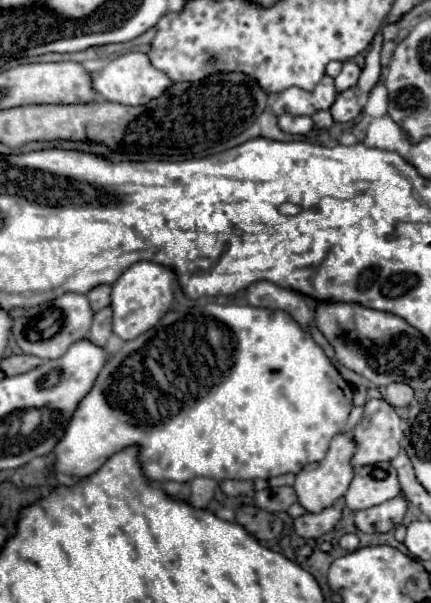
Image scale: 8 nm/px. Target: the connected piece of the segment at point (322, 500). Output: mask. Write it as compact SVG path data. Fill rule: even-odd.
M338 433L332 443L330 443L330 449L326 453L326 457L320 461L320 463L314 463L314 465L308 465L306 469L302 469L298 475L296 475L296 483L294 483L294 489L296 489L296 495L298 495L298 501L300 505L310 511L310 513L320 513L322 509L334 505L348 489L350 481L352 481L352 475L354 475L354 467L350 463L352 455L356 453L356 441L346 435L346 433Z

